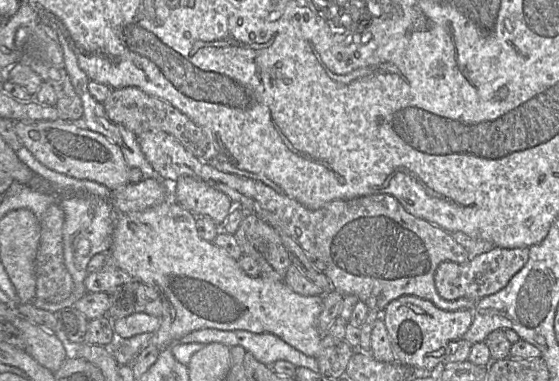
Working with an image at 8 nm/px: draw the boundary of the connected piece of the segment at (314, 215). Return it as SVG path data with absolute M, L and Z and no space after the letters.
M144 132L137 136L137 140L147 161L165 181L172 184L182 176L189 176L223 192L234 206L255 214L292 237L314 266L329 278L333 290L342 295L357 296L372 311L382 314L391 301L403 295L429 300L446 311L473 311L477 303L469 298L446 300L435 287L434 275L439 264L445 261L466 263L469 261L467 250L448 231L409 213L392 195L335 200L311 210L260 181L222 172L199 160L166 132Z

